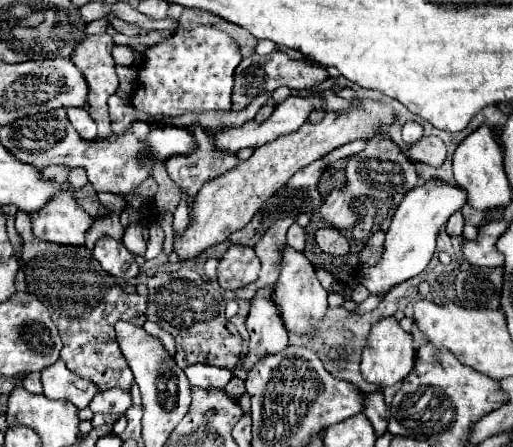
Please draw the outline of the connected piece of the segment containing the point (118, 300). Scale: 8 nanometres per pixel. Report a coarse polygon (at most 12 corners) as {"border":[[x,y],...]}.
{"border":[[16,213],[28,291],[46,303],[60,359],[102,391],[130,391],[114,323],[144,325],[148,299],[92,253],[34,239]]}

